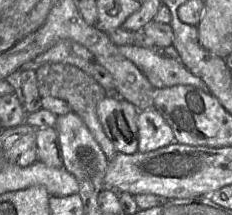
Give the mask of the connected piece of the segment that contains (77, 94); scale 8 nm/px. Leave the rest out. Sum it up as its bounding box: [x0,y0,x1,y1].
[36,63,117,161]

